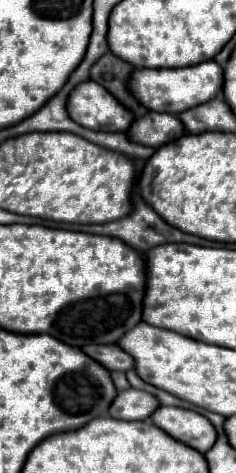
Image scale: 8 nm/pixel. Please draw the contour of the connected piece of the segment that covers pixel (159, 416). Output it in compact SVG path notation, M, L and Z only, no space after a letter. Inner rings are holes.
M159 407L151 415L151 419L173 439L187 443L199 453L207 453L207 449L215 445L215 437L217 437L215 427L205 415L197 411L181 409L181 407Z

